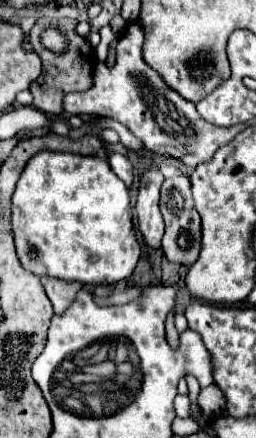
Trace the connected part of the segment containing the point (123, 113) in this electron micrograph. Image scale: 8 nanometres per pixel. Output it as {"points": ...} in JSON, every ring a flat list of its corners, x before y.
{"points":[[136,18,128,24,116,46,116,64,109,68,96,62,92,88,86,92,68,92,62,100,64,112,114,118,122,122,136,138,140,138,150,152,164,158,174,158,190,168,208,162,220,146,226,146,234,140,234,136,240,132,240,126,232,126,230,130,218,130,218,126,202,122,194,104,174,92,162,80,162,76,144,62,142,42,144,28,140,18]]}

